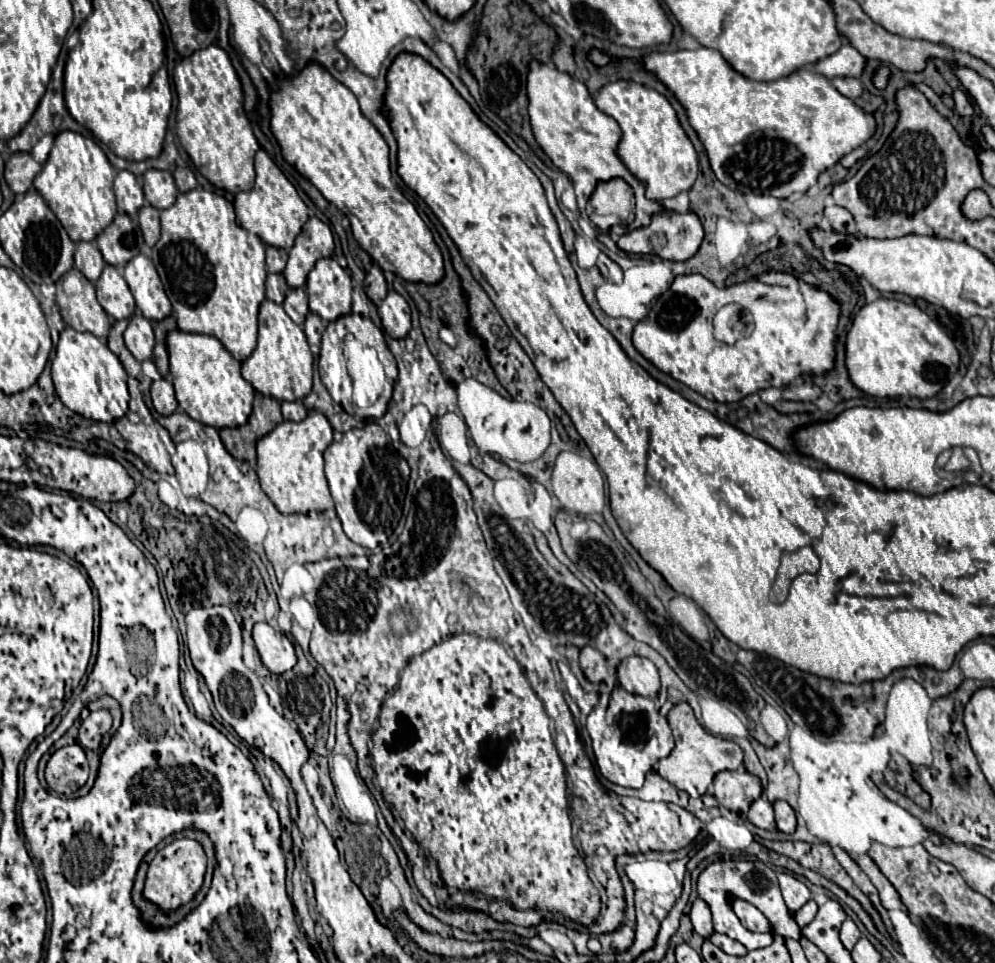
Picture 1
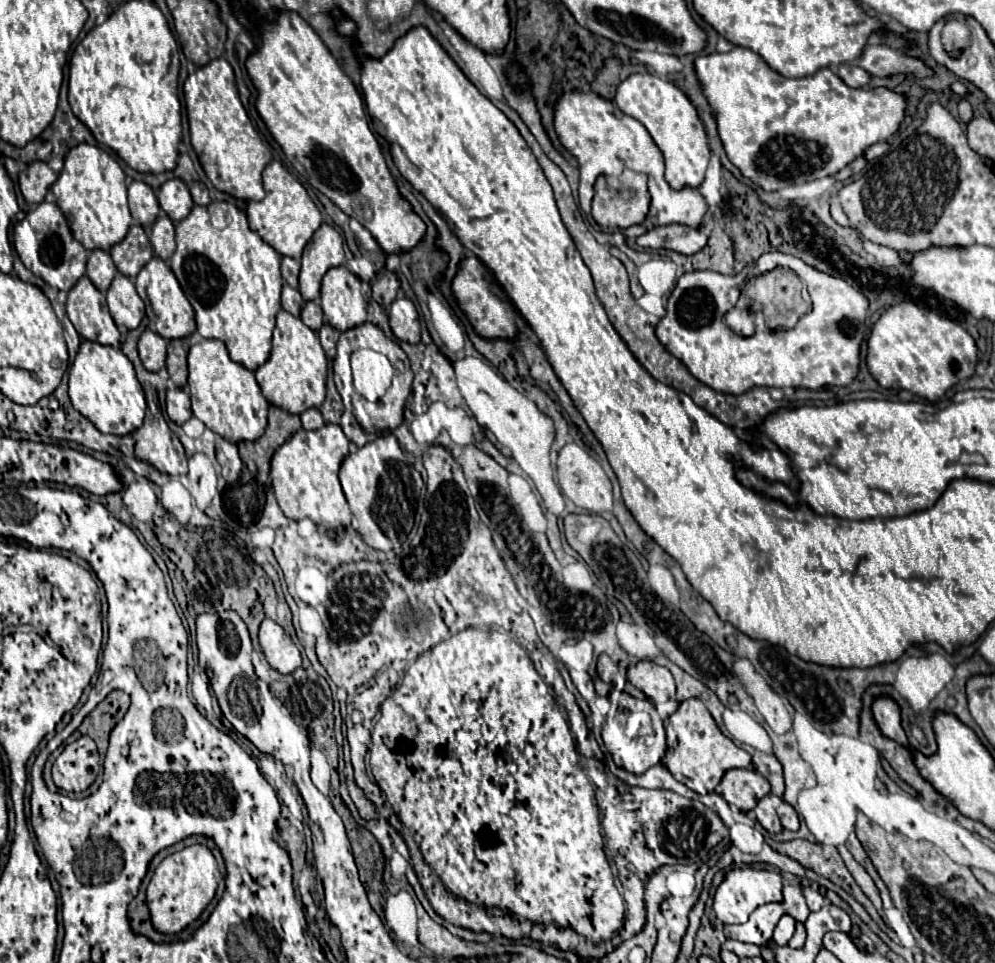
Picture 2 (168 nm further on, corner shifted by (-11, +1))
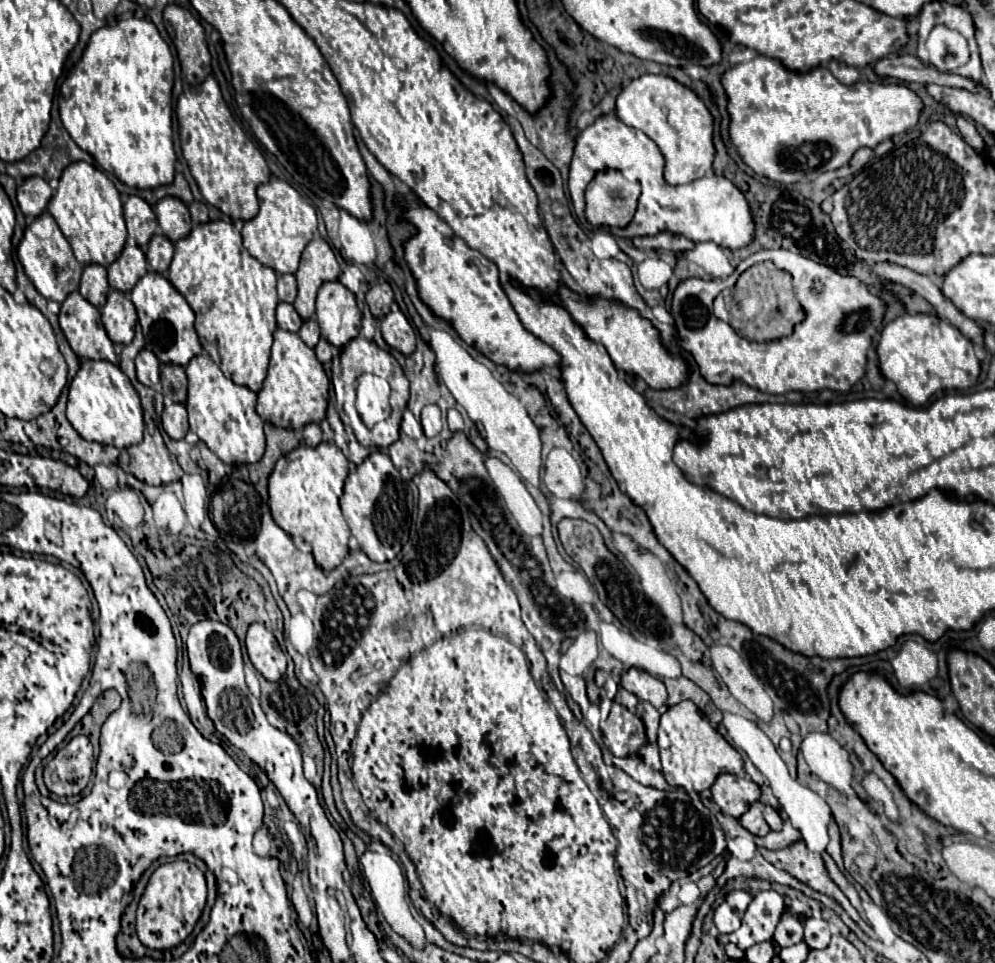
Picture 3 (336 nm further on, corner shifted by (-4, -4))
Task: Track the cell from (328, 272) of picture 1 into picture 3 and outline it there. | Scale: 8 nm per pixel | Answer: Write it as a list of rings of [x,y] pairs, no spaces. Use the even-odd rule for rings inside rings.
[[[328,281],[320,287],[316,299],[316,321],[322,337],[330,345],[342,349],[346,341],[360,335],[360,309],[354,295],[338,281]]]

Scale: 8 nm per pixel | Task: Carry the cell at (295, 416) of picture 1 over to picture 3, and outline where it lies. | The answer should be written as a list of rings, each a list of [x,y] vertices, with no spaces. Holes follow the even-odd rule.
[[[316,423],[306,425],[304,431],[302,431],[302,435],[304,435],[304,443],[306,443],[308,447],[316,447],[316,445],[322,443],[322,429],[320,429]]]

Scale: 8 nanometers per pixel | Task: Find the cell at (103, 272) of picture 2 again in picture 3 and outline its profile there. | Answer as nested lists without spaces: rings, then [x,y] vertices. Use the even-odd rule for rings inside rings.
[[[88,265],[88,267],[84,267],[78,291],[94,307],[102,307],[106,303],[106,293],[110,293],[106,267],[102,267],[102,265]]]

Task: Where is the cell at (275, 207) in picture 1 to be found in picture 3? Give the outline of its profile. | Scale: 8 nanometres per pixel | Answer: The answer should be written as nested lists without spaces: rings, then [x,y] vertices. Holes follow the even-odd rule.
[[[276,177],[258,187],[258,201],[260,201],[258,215],[246,221],[242,227],[244,247],[254,259],[274,269],[276,273],[296,273],[300,255],[308,245],[308,241],[312,239],[314,231],[318,229],[314,207],[308,205],[292,185]]]

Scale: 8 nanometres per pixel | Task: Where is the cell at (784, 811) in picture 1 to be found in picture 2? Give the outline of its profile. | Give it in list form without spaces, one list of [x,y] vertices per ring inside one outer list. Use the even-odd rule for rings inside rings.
[[[783,802],[779,808],[777,808],[777,814],[779,814],[779,818],[781,818],[781,824],[783,824],[783,828],[785,830],[799,830],[799,816],[797,816],[797,812],[795,812],[795,808],[791,806],[791,804],[787,804],[787,802]]]

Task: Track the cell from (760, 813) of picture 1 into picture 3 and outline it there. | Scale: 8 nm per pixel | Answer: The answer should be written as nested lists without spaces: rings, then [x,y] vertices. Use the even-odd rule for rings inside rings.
[[[758,801],[750,805],[750,809],[740,817],[740,823],[744,829],[748,829],[752,835],[758,835],[758,837],[764,837],[770,831],[770,827],[762,817],[762,805]]]

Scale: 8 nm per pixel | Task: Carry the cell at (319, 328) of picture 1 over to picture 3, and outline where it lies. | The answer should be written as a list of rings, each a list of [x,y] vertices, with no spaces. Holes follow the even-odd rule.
[[[320,339],[318,345],[314,347],[314,351],[316,351],[316,357],[320,363],[326,363],[332,359],[332,345],[326,339]]]

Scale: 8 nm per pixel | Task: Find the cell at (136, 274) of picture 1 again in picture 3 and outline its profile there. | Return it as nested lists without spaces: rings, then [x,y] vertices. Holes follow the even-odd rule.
[[[156,271],[146,273],[130,291],[130,299],[136,307],[138,321],[146,337],[146,347],[160,359],[160,363],[186,367],[192,357],[202,353],[202,345],[194,329],[194,311],[164,275]]]

